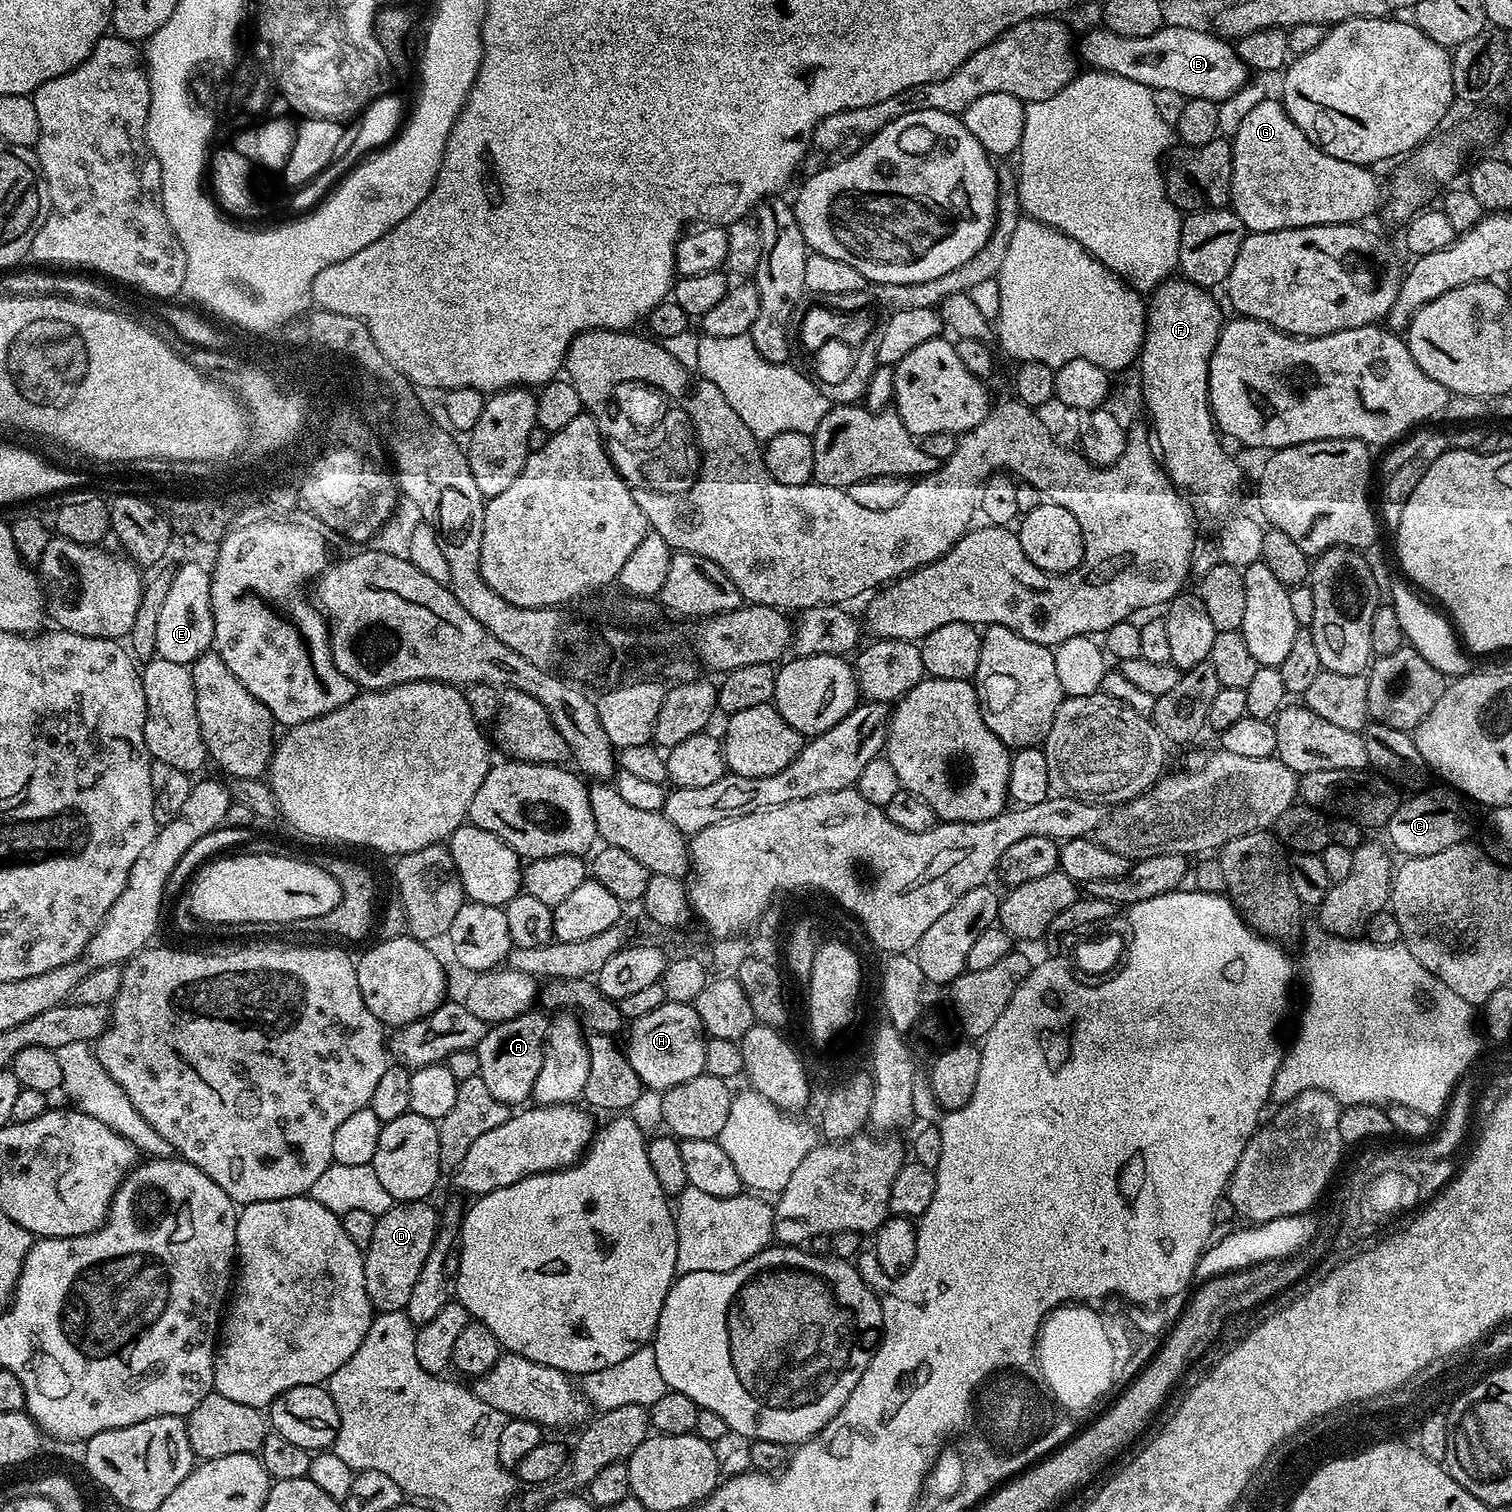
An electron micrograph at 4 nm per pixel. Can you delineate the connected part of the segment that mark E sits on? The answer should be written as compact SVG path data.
M194 562L180 567L175 576L173 574L171 577L156 627L156 651L161 659L186 666L209 651L213 645L215 628L209 592L210 584L211 573Z

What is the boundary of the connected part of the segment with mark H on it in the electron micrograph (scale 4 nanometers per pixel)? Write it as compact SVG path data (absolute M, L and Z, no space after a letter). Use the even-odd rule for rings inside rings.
M667 1003L631 1025L632 1037L626 1043L628 1060L634 1066L645 1089L667 1090L695 1076L705 1075L708 1046L704 1023L690 1004Z

